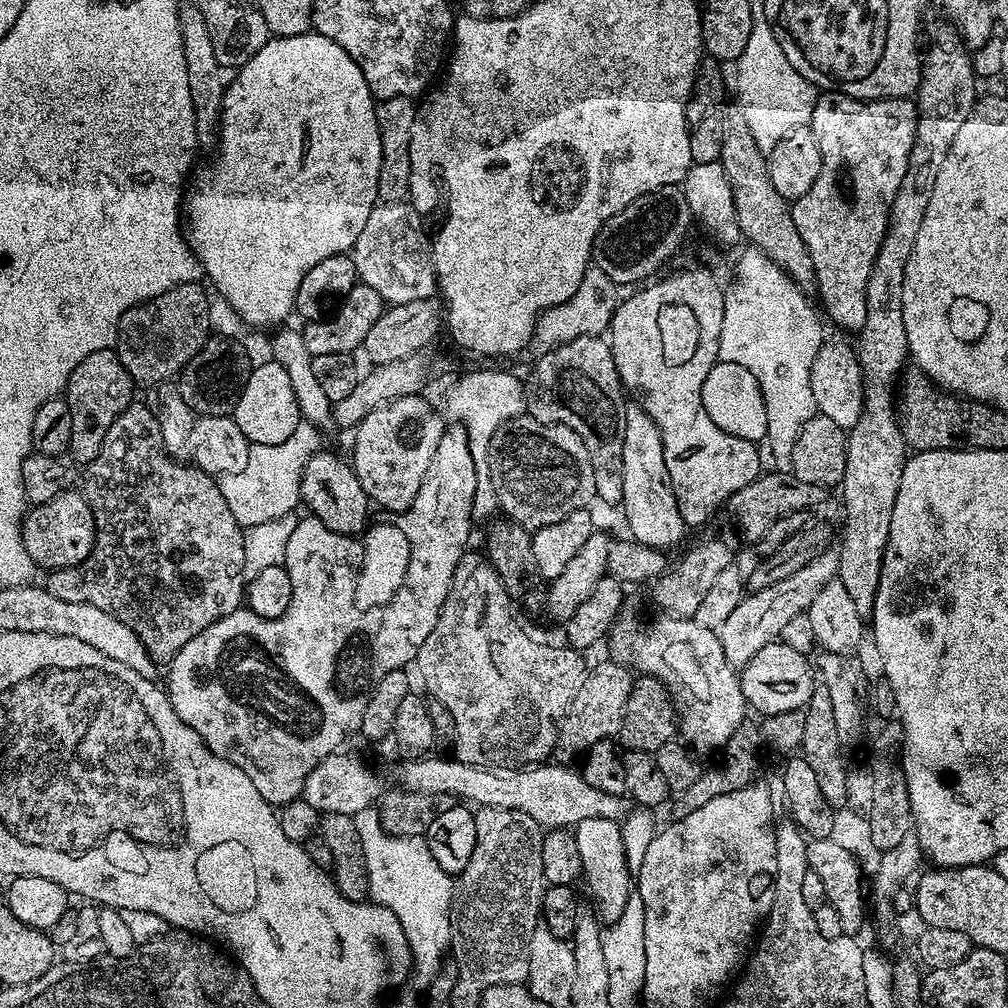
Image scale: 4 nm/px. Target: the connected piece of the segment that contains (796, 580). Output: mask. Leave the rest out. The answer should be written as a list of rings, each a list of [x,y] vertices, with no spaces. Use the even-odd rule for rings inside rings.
[[[835,547],[824,549],[818,558],[814,558],[802,570],[798,570],[790,578],[782,578],[782,582],[774,582],[757,592],[748,592],[738,606],[722,622],[718,635],[722,642],[722,654],[726,654],[726,662],[737,670],[744,668],[762,646],[780,640],[780,631],[790,618],[807,613],[810,602],[814,602],[814,594],[822,590],[831,580],[837,577],[840,570],[840,554]]]

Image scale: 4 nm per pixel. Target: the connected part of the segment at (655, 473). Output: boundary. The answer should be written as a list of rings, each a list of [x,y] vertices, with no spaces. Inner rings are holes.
[[[635,402],[629,403],[623,414],[622,509],[628,523],[627,535],[642,546],[669,550],[683,538],[686,525],[670,486],[660,431]]]

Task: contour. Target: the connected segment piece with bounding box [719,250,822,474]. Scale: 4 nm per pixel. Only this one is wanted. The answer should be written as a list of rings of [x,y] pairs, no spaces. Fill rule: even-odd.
[[[748,250],[736,264],[736,281],[727,285],[724,294],[724,317],[720,335],[719,359],[726,364],[746,366],[762,390],[766,404],[766,445],[772,455],[775,471],[784,474],[792,467],[794,442],[806,426],[806,422],[817,415],[814,394],[810,390],[810,366],[822,343],[820,322],[803,296],[801,285],[795,284],[765,252]]]

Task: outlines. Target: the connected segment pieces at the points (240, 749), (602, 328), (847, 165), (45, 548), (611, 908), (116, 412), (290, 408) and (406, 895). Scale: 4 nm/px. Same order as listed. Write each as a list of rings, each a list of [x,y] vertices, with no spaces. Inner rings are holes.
[[[462,426],[447,427],[442,438],[439,439],[434,457],[430,460],[430,468],[426,470],[422,486],[411,506],[403,513],[386,518],[388,520],[384,522],[374,526],[372,524],[365,531],[362,540],[362,552],[365,555],[364,579],[360,579],[359,595],[356,595],[356,608],[350,608],[350,600],[346,594],[342,594],[342,596],[334,594],[334,592],[338,592],[338,590],[334,590],[334,580],[332,582],[328,580],[328,556],[330,556],[330,552],[340,548],[340,534],[327,528],[318,518],[305,516],[306,518],[303,519],[301,517],[297,521],[290,539],[288,539],[283,562],[287,573],[290,574],[291,584],[290,606],[286,606],[286,614],[273,620],[267,620],[253,612],[237,610],[226,618],[206,626],[206,630],[202,630],[202,634],[190,638],[190,642],[186,642],[186,646],[182,646],[182,650],[178,650],[178,654],[172,657],[167,665],[169,668],[166,691],[168,700],[174,706],[178,718],[182,718],[182,722],[186,722],[186,726],[190,726],[196,731],[204,744],[214,754],[218,754],[229,760],[234,766],[238,766],[238,770],[242,770],[242,774],[246,774],[246,778],[250,778],[250,782],[254,782],[258,794],[262,794],[262,798],[267,804],[283,806],[292,800],[301,799],[304,795],[304,783],[310,770],[314,770],[318,761],[325,760],[327,756],[331,756],[337,751],[336,744],[332,740],[338,739],[339,736],[348,736],[351,732],[353,734],[359,733],[362,714],[366,711],[366,702],[370,698],[373,686],[386,674],[395,669],[407,667],[408,664],[415,661],[423,642],[437,625],[438,614],[441,613],[441,608],[452,588],[453,575],[460,564],[461,557],[465,555],[466,542],[470,536],[472,524],[474,525],[472,510],[476,488],[477,472],[471,456],[467,434]]]
[[[588,267],[584,271],[578,290],[574,290],[570,299],[553,308],[547,308],[536,317],[536,328],[532,331],[532,341],[527,346],[527,355],[539,358],[566,342],[574,342],[574,338],[604,336],[609,331],[612,315],[616,313],[618,303],[616,292],[618,292],[618,285],[601,268]]]
[[[825,91],[823,94],[817,95],[816,105],[812,110],[810,131],[820,151],[822,170],[818,174],[818,178],[814,178],[814,186],[810,186],[810,190],[806,190],[806,194],[802,194],[802,198],[791,201],[792,221],[812,259],[812,269],[816,275],[814,288],[815,291],[820,291],[820,300],[824,303],[829,318],[838,327],[856,334],[866,322],[866,286],[870,278],[870,270],[874,266],[874,258],[880,253],[882,238],[888,229],[888,215],[892,209],[894,194],[898,194],[898,186],[902,186],[902,178],[906,178],[906,166],[910,162],[910,150],[914,146],[914,134],[916,133],[916,106],[908,98],[903,100],[855,100],[849,96],[843,96],[841,92]]]
[[[69,490],[50,498],[50,502],[37,504],[25,515],[21,526],[21,542],[25,546],[26,554],[33,562],[44,570],[59,570],[61,568],[73,568],[80,564],[92,552],[96,544],[96,523],[92,517],[92,511],[83,495],[79,491]]]
[[[588,818],[574,825],[574,835],[583,883],[588,883],[596,899],[594,911],[605,925],[610,925],[622,916],[626,902],[634,896],[634,876],[631,871],[628,873],[630,861],[622,842],[620,824],[610,818]]]
[[[112,348],[86,354],[86,358],[74,366],[66,389],[66,399],[70,406],[70,446],[67,455],[77,465],[87,466],[98,450],[102,450],[106,430],[110,430],[110,426],[114,426],[116,419],[133,403],[132,388],[132,375]]]
[[[271,358],[265,360],[265,364],[257,363],[248,375],[246,386],[236,403],[234,419],[249,445],[278,446],[294,434],[302,417],[298,398],[294,398],[294,386],[290,386],[286,370],[282,370],[282,366]]]
[[[375,807],[357,812],[352,817],[358,830],[358,838],[362,838],[362,854],[366,858],[366,874],[368,875],[368,894],[375,903],[388,908],[398,918],[402,930],[406,934],[406,942],[412,951],[412,963],[415,975],[420,975],[427,982],[441,971],[440,944],[447,945],[452,938],[453,909],[450,907],[450,896],[444,893],[444,887],[450,880],[449,873],[444,872],[434,862],[434,854],[430,854],[428,841],[424,836],[390,836],[380,825],[380,814]]]

